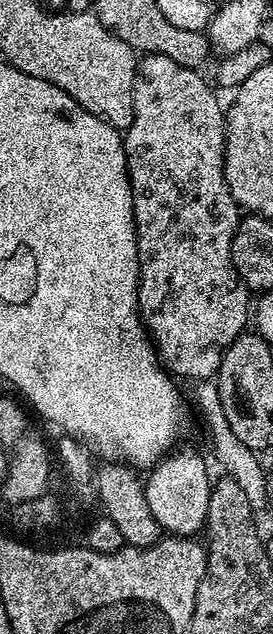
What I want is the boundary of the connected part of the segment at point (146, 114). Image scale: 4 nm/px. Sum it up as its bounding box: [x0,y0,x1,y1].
[124,54,251,381]

